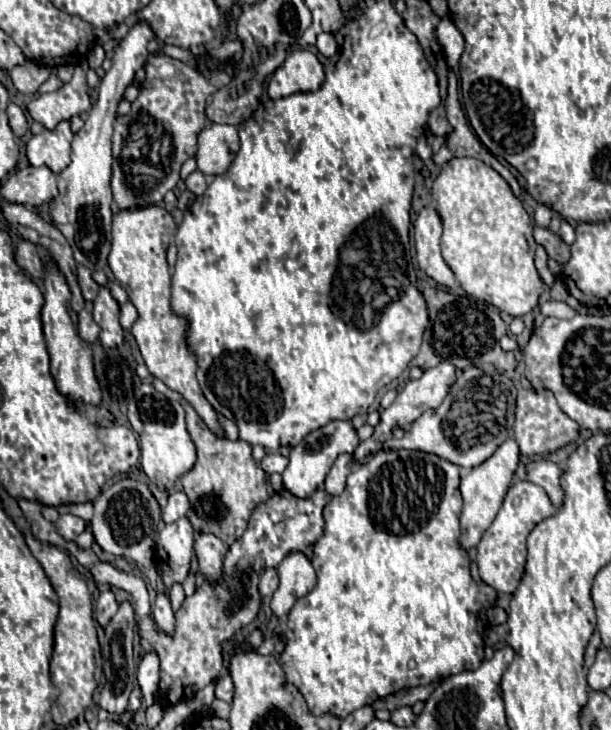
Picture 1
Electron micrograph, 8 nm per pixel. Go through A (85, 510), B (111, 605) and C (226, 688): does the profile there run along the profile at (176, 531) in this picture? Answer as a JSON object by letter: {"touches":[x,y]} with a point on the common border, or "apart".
{"A":"apart","B":"apart","C":"apart"}

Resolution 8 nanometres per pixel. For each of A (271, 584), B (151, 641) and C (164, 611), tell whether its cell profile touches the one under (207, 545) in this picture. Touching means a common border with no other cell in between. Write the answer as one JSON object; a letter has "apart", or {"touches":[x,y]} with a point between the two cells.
{"A":"apart","B":{"touches":[221,568]},"C":"apart"}

